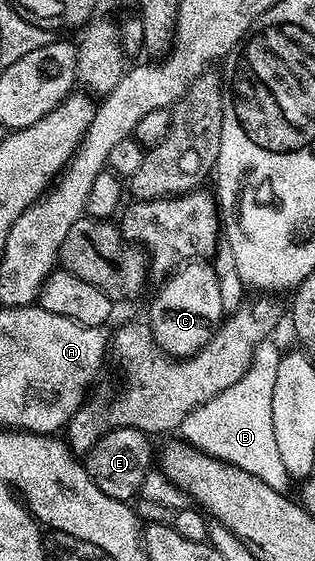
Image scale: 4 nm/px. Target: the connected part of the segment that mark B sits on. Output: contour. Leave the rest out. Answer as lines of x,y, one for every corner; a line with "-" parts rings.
267,341
260,348
260,389
247,389
245,382
238,383
236,387
202,403
196,410
190,410
178,429
181,438
199,451
259,476
266,485
284,493
290,489
292,480
277,450
272,420
272,392
282,355
272,344

